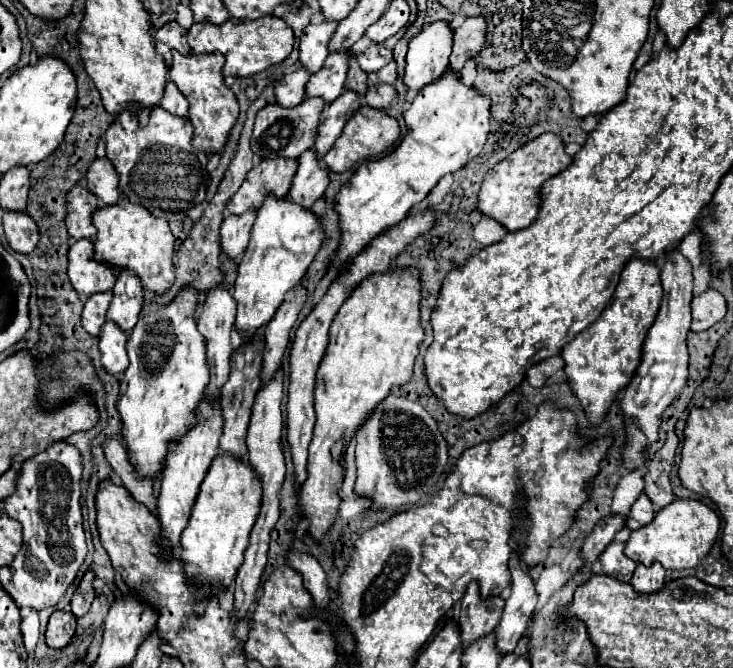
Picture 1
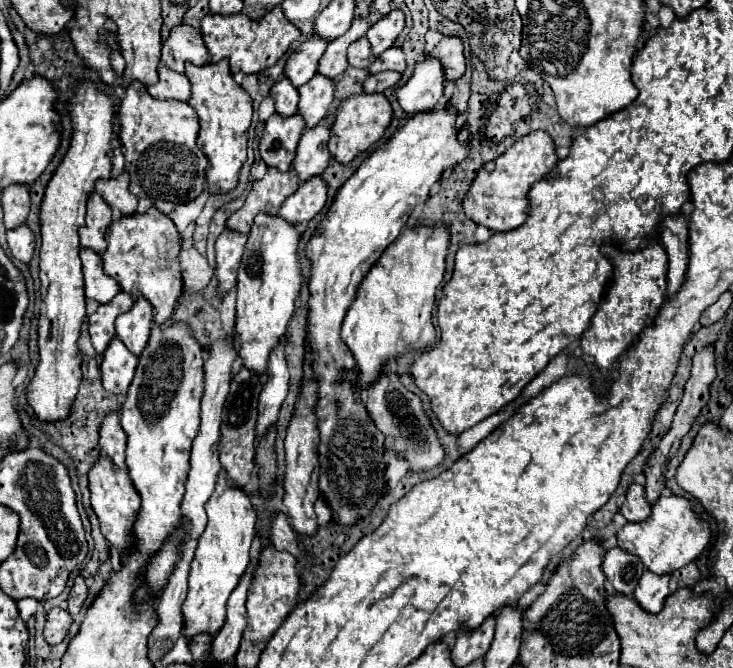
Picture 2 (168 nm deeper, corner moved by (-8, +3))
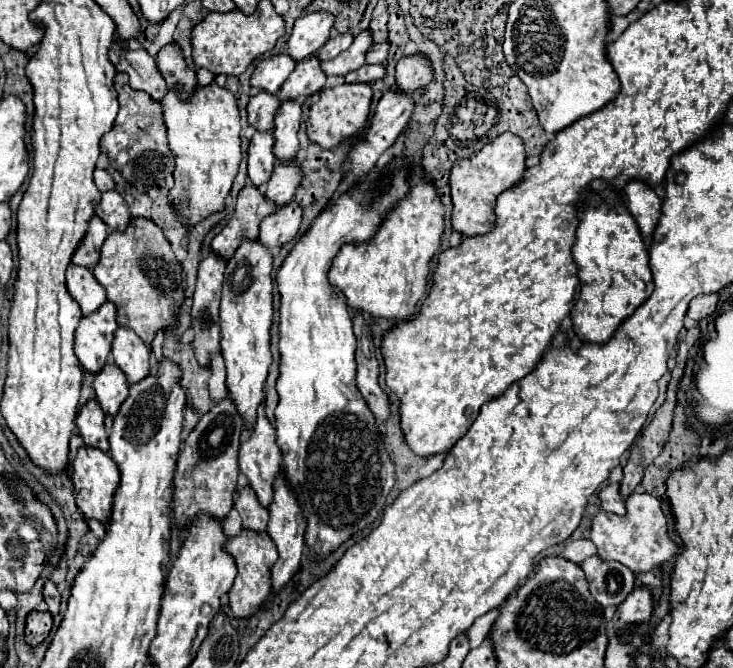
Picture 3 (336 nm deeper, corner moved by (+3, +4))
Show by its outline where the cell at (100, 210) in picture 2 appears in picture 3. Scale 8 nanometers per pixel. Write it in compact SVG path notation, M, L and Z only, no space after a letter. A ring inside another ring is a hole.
M93 217L83 243L77 247L77 251L73 255L73 265L93 269L97 265L99 249L101 249L105 239L107 239L107 225L99 217Z

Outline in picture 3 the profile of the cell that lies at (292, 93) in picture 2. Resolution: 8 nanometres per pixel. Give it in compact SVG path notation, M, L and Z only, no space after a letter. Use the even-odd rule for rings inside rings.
M259 91L247 103L249 125L253 125L257 131L271 131L273 129L273 115L279 105L281 105L281 101L277 101L275 95Z

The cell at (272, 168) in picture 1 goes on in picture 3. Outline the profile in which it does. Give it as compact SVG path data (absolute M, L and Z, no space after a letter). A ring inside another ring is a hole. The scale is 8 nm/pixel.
M245 185L237 197L237 207L231 221L211 243L213 253L229 261L243 239L257 239L259 223L273 211L277 211L277 207L267 201L257 187Z

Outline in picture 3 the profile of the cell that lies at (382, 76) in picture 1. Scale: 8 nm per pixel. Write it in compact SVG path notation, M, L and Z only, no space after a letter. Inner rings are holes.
M373 43L373 47L367 51L367 63L385 63L389 53L389 43Z

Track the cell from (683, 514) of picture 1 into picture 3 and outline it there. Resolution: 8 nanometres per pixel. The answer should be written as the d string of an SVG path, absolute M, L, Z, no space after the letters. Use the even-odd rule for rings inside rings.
M609 483L599 491L599 501L603 511L593 515L589 539L595 543L597 555L603 561L619 561L637 575L643 571L651 571L653 567L659 567L663 561L671 559L677 553L679 545L673 543L667 535L667 519L659 507L657 497L649 493L633 493L623 503L619 495L619 485ZM617 515L625 515L625 517L617 517Z

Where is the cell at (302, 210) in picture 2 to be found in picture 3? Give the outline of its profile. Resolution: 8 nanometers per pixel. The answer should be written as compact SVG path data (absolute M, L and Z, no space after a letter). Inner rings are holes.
M289 203L261 221L259 241L267 249L279 249L291 239L295 239L299 225L301 225L301 207L297 203Z

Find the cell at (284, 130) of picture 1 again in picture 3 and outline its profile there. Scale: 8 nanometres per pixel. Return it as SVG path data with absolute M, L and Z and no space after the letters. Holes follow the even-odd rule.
M257 131L249 145L249 159L247 159L247 177L255 187L261 187L269 181L275 167L273 157L273 135L271 131Z

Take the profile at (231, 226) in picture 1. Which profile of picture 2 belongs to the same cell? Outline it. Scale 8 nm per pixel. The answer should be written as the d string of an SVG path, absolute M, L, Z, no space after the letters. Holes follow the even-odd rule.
M226 228L216 240L216 276L218 276L218 292L224 296L236 282L236 272L240 268L240 258L246 246L248 234L232 232Z

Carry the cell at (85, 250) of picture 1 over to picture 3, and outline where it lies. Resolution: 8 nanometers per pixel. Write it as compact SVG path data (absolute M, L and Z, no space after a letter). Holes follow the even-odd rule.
M79 265L67 267L67 291L79 303L83 315L91 315L107 301L105 291L99 287L93 273Z

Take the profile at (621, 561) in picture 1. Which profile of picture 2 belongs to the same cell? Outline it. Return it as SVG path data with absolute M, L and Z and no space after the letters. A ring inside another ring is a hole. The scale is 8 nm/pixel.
M616 546L604 554L602 570L616 592L632 596L642 572L644 572L644 564L640 564L638 556L632 556Z

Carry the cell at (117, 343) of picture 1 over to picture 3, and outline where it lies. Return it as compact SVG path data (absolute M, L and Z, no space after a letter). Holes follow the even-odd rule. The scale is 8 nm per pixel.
M109 363L101 373L95 375L95 391L97 391L97 401L101 403L105 415L115 417L121 403L129 395L129 385L125 381L125 375L117 369L117 365Z

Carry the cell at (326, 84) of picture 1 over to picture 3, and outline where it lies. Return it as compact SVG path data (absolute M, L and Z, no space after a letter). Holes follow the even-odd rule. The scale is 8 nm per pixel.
M283 101L279 111L275 113L273 155L281 165L291 163L299 151L299 139L297 139L299 119L301 119L301 105L297 101Z

